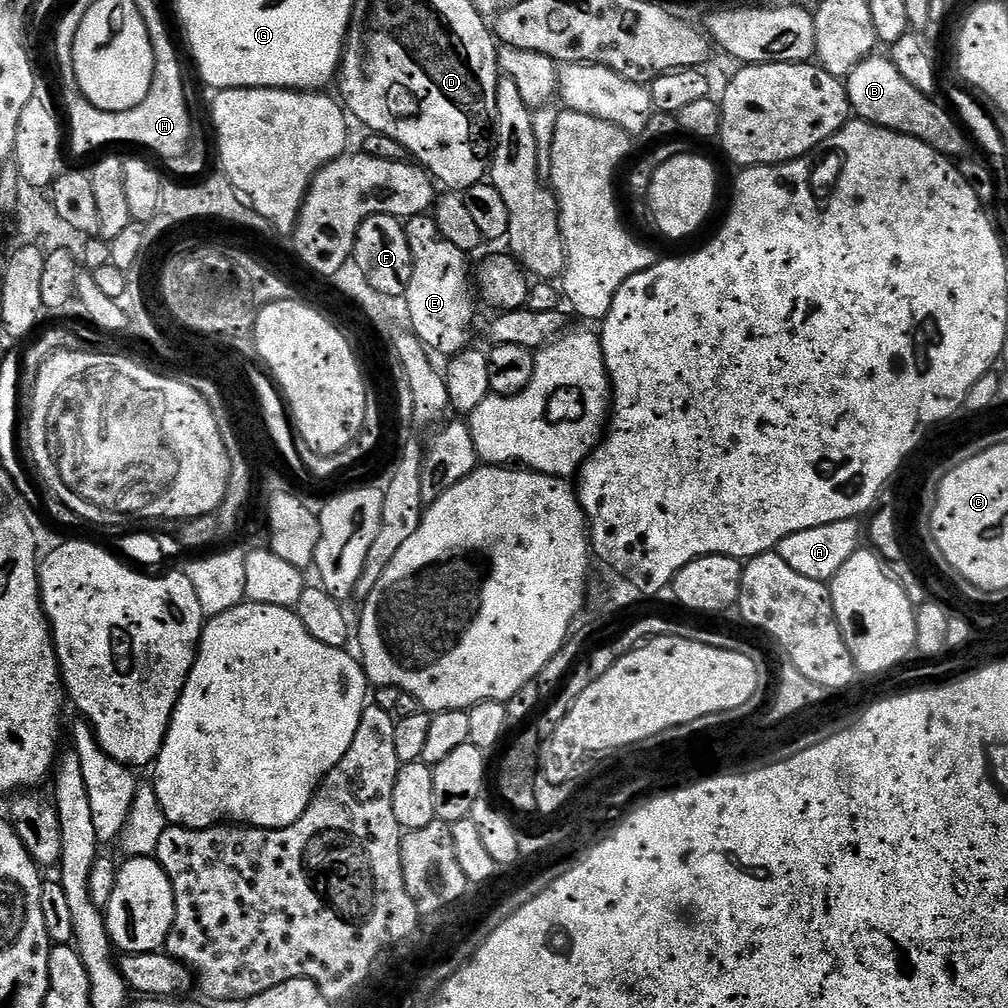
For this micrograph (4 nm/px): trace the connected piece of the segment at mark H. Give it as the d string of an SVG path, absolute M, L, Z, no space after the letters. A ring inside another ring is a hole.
M165 19L160 28L152 28L150 46L154 50L154 78L150 84L150 94L130 110L121 112L101 112L99 108L89 107L88 124L92 129L88 132L84 144L88 148L100 148L103 144L137 144L140 148L149 148L160 156L165 156L171 162L179 161L180 157L189 151L188 143L192 140L192 116L188 113L188 92L184 89L184 68L180 65L180 52L172 41L169 21Z

